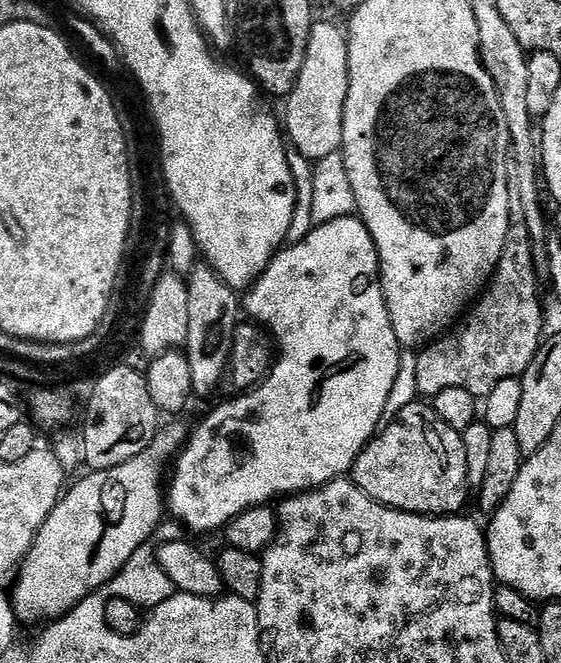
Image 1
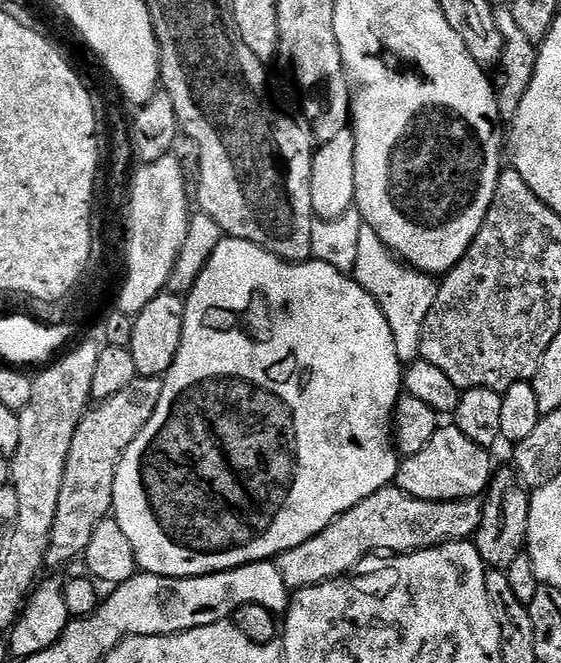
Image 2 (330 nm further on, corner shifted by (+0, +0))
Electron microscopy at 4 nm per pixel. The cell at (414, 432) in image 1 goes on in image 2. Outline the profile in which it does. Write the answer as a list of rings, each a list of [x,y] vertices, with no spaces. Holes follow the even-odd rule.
[[[440,426],[418,454],[399,461],[394,484],[406,494],[423,500],[471,500],[492,483],[492,454],[481,444],[466,438],[460,428]]]

